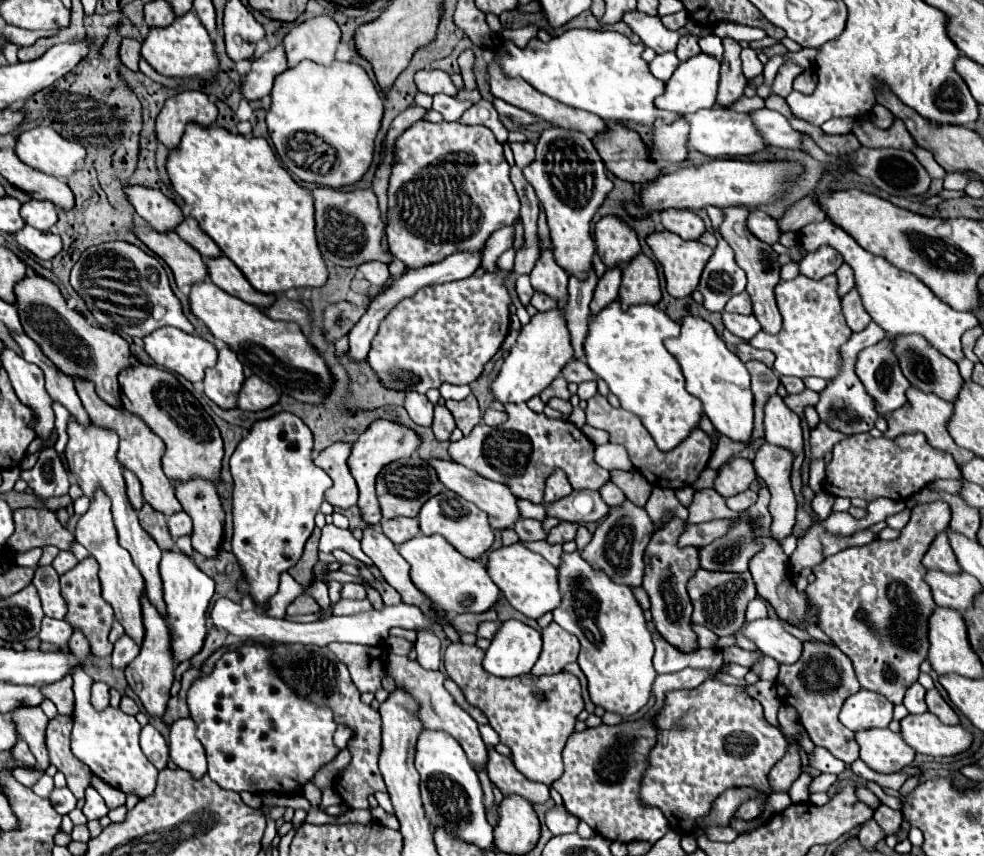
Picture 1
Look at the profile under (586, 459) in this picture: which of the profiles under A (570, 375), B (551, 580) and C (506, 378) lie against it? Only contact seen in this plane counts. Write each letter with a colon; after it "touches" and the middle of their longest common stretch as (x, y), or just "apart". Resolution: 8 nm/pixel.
A: apart
B: apart
C: touches (514, 402)

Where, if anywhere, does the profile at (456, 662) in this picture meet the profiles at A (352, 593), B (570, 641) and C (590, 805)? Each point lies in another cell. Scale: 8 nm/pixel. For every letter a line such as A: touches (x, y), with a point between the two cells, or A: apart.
A: apart
B: touches (545, 674)
C: touches (562, 759)

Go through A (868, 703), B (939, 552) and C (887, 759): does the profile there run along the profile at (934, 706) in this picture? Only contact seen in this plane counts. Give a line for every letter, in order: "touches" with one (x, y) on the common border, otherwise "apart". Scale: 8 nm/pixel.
A: apart
B: apart
C: apart

